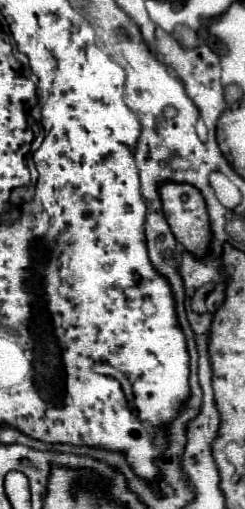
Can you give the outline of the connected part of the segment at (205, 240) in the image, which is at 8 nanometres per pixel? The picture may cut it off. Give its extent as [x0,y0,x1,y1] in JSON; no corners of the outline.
[158,183,210,257]

